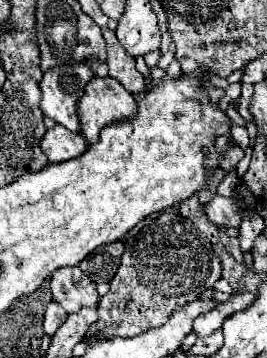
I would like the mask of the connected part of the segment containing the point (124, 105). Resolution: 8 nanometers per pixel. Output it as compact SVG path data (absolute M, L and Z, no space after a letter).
M92 77L78 103L78 115L84 123L82 137L96 143L104 127L116 121L130 121L136 115L136 99L112 77Z

